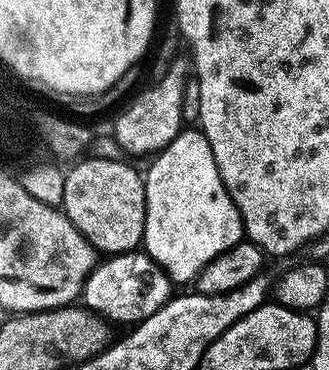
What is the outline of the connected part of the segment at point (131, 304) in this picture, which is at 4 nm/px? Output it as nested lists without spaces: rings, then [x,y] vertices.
[[[133,251],[130,253],[117,253],[101,260],[91,275],[86,279],[84,292],[82,294],[82,305],[85,309],[92,310],[110,323],[116,321],[132,321],[128,323],[139,323],[154,315],[173,296],[174,282],[164,274],[164,269],[154,259],[143,251]]]

